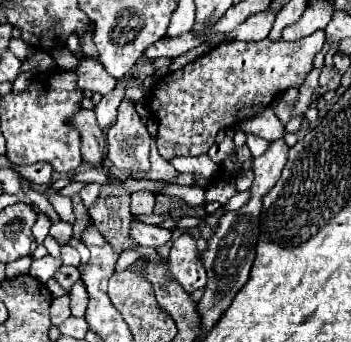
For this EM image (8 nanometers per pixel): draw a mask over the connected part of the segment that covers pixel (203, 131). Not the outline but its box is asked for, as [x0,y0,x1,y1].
[147,30,323,160]

